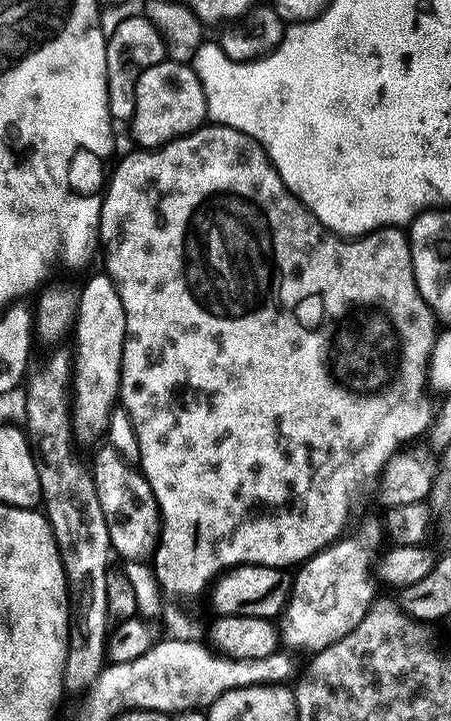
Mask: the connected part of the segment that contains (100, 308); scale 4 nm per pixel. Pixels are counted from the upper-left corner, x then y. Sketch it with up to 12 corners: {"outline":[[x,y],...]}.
{"outline":[[107,274],[80,291],[72,431],[96,440],[120,394],[126,310]]}

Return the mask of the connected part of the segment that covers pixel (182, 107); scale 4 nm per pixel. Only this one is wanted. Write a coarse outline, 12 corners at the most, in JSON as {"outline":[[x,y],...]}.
{"outline":[[166,58],[138,78],[130,127],[141,149],[203,128],[191,64]]}

